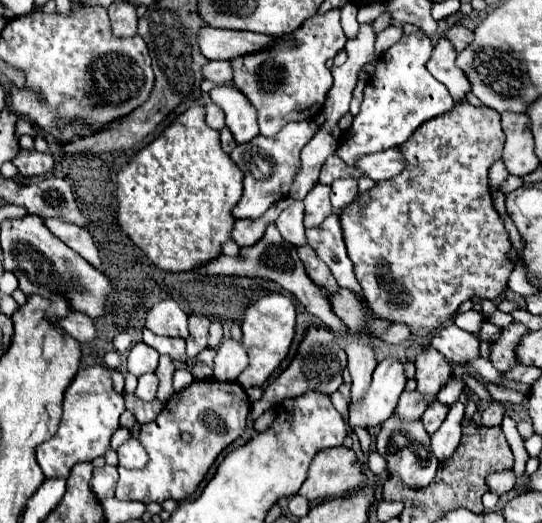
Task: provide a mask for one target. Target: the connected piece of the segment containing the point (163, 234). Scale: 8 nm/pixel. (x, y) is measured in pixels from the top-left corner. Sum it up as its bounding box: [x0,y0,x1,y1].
[116,105,242,271]

